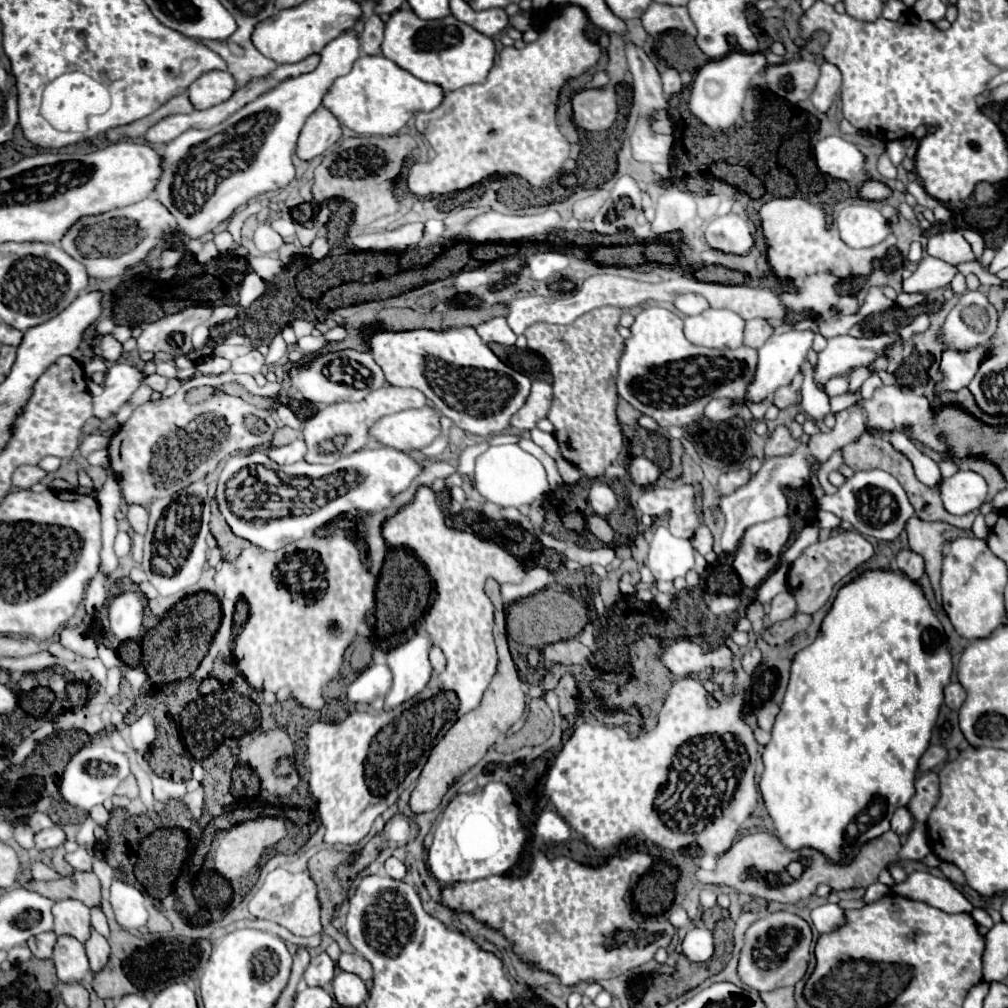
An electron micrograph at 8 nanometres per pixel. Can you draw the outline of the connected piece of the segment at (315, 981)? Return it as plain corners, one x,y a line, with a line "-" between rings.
319,953
307,965
303,979
309,987
327,987
333,981
333,975
335,975
335,963
329,959
327,953

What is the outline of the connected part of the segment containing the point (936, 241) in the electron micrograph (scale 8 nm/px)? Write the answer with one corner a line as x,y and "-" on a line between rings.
943,231
943,233
931,235
927,239
925,253
941,259
945,263
951,263
951,265
975,259
971,245
963,239
963,235
959,231

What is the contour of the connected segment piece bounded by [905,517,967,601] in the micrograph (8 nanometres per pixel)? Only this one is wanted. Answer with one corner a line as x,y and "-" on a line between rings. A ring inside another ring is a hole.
911,517
905,525
907,537
909,537
909,547
923,555
925,559
925,571
933,583
937,601
941,601
939,593
939,577
941,577
941,559
943,559
943,543
949,539
965,537
965,529
957,529
947,523
927,523
921,521
919,517

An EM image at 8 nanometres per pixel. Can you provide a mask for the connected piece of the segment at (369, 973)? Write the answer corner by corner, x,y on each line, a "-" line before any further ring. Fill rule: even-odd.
343,953
343,955
339,957
339,961
337,961
337,967
339,967
341,971
359,975
363,981
373,979
373,969
371,969
369,961
367,961
363,955
359,955
359,953

